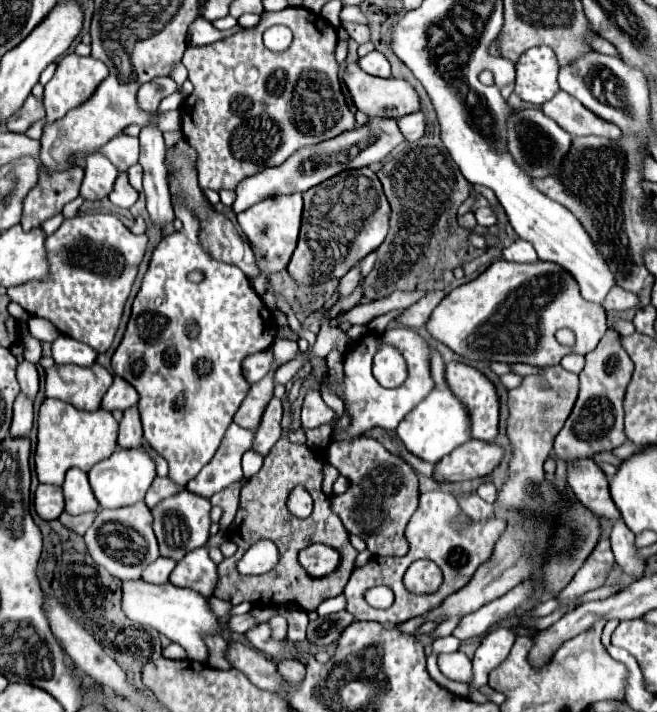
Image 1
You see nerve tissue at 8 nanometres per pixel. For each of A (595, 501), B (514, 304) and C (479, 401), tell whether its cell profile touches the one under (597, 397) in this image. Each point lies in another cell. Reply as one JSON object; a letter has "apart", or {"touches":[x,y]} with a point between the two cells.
{"A":{"touches":[582,459]},"B":{"touches":[599,341]},"C":"apart"}

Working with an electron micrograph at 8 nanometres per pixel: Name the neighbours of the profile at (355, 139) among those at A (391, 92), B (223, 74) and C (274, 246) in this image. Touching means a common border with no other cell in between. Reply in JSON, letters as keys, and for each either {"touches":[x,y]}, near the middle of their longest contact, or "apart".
{"A":{"touches":[383,117]},"B":{"touches":[292,154]},"C":{"touches":[266,198]}}

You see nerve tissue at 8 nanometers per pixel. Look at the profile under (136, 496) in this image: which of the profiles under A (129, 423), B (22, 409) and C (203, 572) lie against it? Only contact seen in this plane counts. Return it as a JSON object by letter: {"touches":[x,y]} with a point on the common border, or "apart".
{"A":{"touches":[130,448]},"B":"apart","C":"apart"}

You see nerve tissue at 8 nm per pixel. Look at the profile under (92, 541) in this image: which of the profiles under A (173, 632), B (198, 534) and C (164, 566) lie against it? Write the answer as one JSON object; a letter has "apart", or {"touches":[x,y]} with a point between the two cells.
{"A":{"touches":[131,579]},"B":{"touches":[154,532]},"C":{"touches":[148,564]}}

